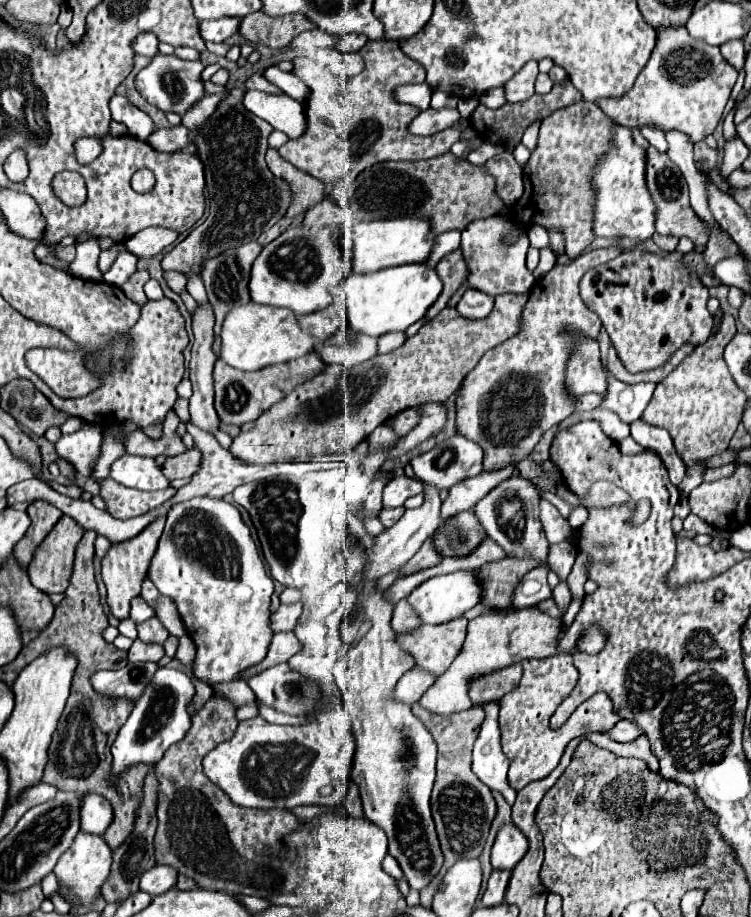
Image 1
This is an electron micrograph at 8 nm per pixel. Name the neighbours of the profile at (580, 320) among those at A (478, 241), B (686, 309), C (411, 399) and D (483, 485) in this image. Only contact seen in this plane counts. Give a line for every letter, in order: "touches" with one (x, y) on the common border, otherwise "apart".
A: touches (532, 286)
B: touches (579, 288)
C: touches (499, 343)
D: touches (499, 468)

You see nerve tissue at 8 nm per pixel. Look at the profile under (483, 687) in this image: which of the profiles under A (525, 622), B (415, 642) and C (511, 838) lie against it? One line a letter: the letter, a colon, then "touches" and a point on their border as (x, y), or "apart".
A: touches (485, 674)
B: apart
C: apart

